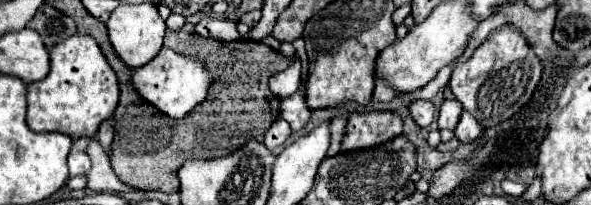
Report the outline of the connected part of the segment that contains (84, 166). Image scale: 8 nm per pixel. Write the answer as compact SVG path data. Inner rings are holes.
M72 151L68 155L68 169L70 169L70 177L86 175L90 171L90 157L82 151Z

